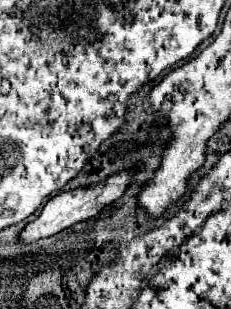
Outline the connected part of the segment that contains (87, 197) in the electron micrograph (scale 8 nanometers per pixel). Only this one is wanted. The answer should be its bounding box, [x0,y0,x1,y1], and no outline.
[18,172,130,246]

